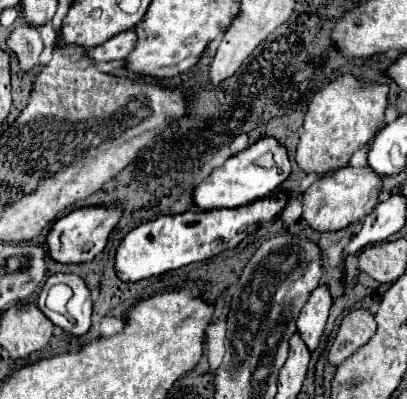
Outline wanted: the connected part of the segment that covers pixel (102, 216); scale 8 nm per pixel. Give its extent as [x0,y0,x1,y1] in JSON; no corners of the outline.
[44,209,120,263]

